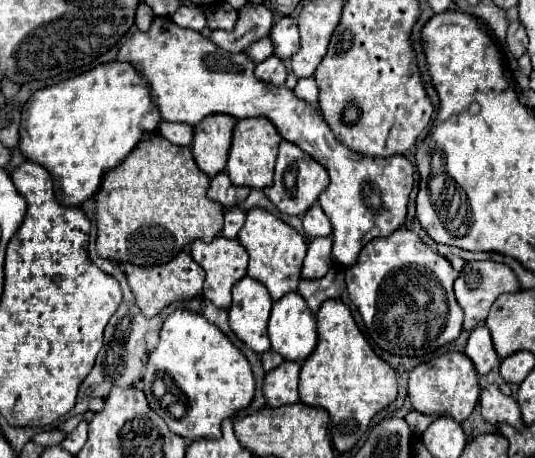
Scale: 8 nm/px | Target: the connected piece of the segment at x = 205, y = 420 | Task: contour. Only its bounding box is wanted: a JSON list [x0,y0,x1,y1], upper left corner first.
[142,309,254,441]

